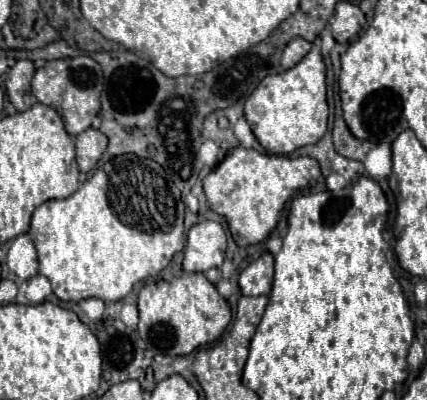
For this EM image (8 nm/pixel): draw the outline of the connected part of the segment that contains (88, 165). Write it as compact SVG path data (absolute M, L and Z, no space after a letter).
M87 129L81 135L77 135L75 147L77 147L77 165L79 165L79 171L89 173L91 169L95 169L97 161L105 153L105 149L107 149L107 137L101 131L97 131L97 129Z

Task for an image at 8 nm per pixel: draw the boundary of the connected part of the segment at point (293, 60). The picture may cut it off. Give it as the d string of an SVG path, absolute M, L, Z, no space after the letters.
M295 37L293 41L287 43L285 51L283 51L283 57L281 57L281 67L283 69L291 69L295 67L311 49L311 43L305 41L303 37Z

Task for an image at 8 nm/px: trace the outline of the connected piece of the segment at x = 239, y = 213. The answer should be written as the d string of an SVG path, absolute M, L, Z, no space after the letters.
M235 147L227 153L227 157L219 163L219 167L215 171L211 171L205 179L203 179L203 189L205 189L205 197L207 197L207 205L225 217L229 231L235 239L235 243L239 247L247 247L247 245L255 245L261 243L263 239L269 237L269 233L277 227L277 221L281 217L281 211L285 207L285 203L295 197L297 193L313 187L317 183L317 179L321 177L319 171L319 163L311 157L285 157L285 155L267 155L267 153L259 153L255 149L241 149Z

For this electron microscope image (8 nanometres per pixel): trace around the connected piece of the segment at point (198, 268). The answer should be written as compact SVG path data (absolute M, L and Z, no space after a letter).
M201 221L189 229L183 269L187 273L205 273L211 267L221 267L225 259L227 237L219 223Z

